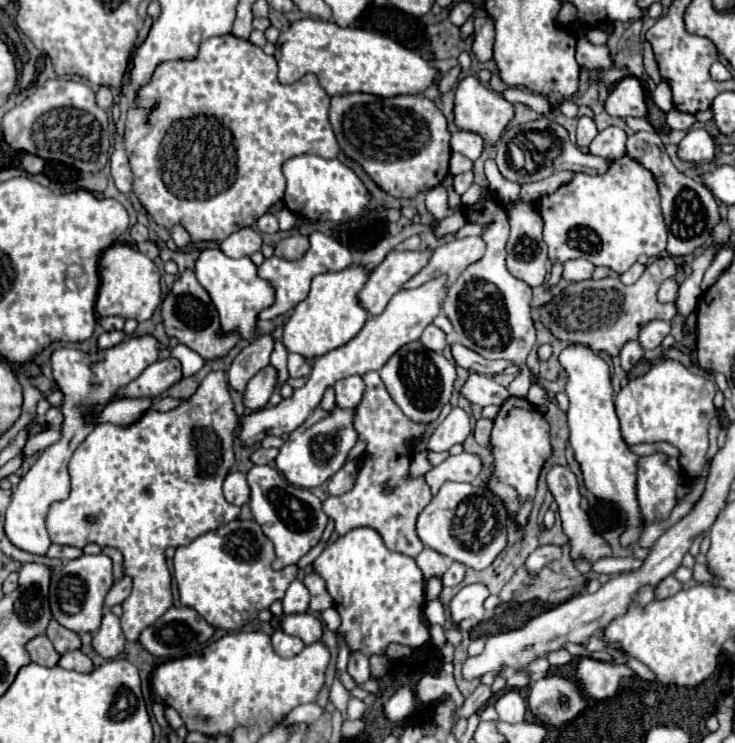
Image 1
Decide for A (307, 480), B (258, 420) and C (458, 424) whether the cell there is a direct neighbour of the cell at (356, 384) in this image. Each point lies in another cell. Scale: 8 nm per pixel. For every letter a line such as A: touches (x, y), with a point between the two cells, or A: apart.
A: touches (344, 408)
B: touches (345, 378)
C: apart

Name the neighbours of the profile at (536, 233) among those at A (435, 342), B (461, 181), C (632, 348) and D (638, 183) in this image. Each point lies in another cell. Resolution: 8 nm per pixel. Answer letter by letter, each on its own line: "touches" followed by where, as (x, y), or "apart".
A: apart
B: apart
C: apart
D: touches (542, 232)

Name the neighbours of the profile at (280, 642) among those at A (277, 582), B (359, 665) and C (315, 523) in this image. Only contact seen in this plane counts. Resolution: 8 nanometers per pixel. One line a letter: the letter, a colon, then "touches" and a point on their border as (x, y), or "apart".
A: apart
B: apart
C: apart

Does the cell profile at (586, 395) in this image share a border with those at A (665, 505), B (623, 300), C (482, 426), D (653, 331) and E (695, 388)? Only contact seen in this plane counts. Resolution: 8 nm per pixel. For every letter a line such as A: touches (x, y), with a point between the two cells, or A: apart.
A: touches (635, 493)
B: touches (584, 344)
C: apart
D: apart
E: touches (618, 420)

